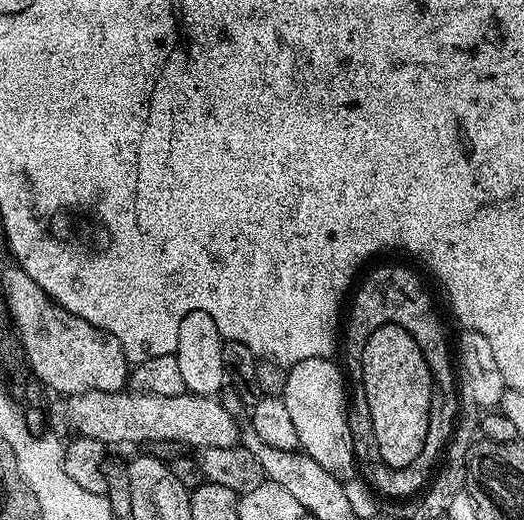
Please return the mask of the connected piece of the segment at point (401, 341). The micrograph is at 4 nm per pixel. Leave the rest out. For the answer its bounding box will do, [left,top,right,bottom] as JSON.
[363,327,431,469]

